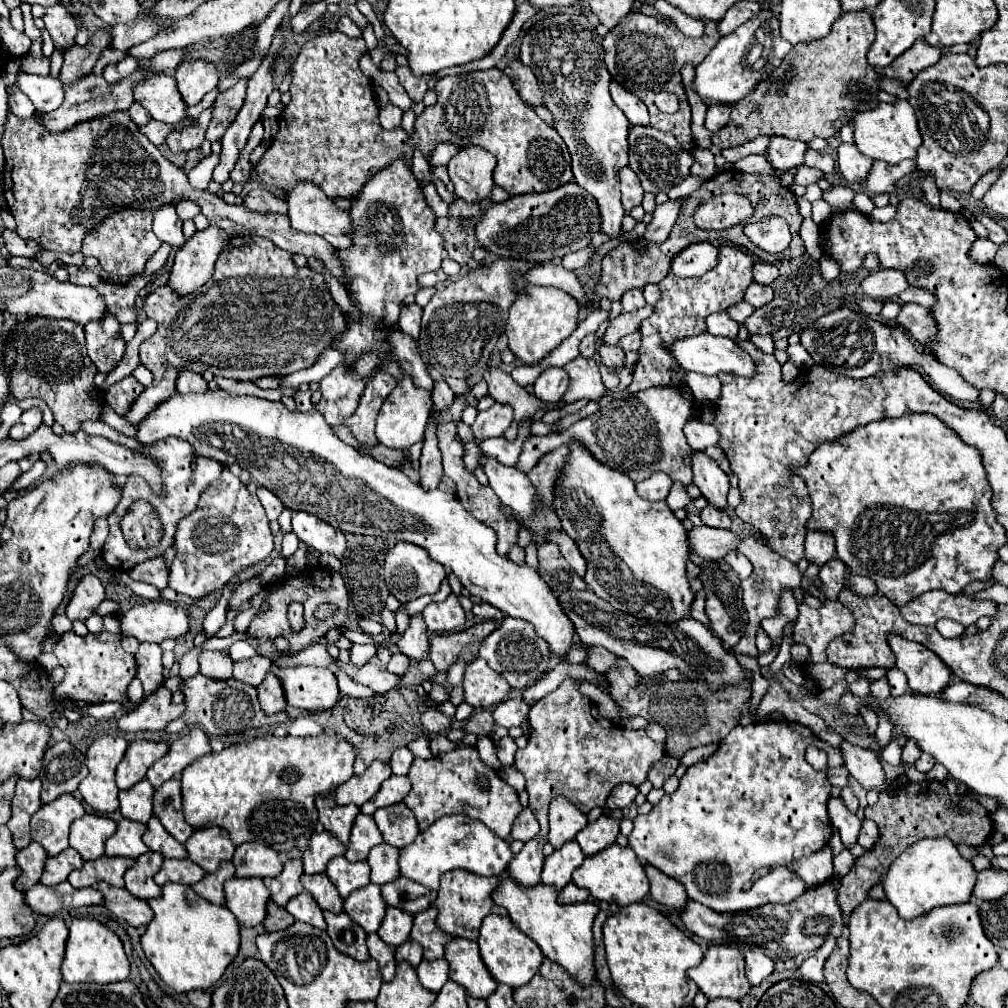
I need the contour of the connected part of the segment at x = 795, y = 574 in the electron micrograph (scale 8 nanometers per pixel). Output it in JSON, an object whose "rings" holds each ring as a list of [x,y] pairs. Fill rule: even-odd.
{"rings":[[[745,536],[743,542],[739,544],[739,552],[745,554],[751,564],[753,564],[753,572],[747,580],[741,580],[741,590],[743,590],[743,604],[745,604],[745,610],[749,614],[749,626],[741,638],[741,642],[733,648],[737,654],[747,654],[747,656],[753,656],[757,658],[759,656],[759,650],[755,646],[755,632],[757,632],[757,626],[763,618],[771,618],[771,616],[777,616],[779,612],[779,598],[781,598],[781,592],[783,590],[795,590],[801,586],[801,580],[803,580],[803,574],[797,570],[795,564],[783,560],[783,556],[779,556],[777,552],[769,550],[767,546],[763,546],[761,538],[759,536]]]}

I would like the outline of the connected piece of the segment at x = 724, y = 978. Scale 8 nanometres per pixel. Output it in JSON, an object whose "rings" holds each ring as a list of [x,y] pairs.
{"rings":[[[725,944],[711,946],[703,962],[687,970],[687,976],[709,1000],[741,1000],[751,988],[743,970],[743,952]]]}

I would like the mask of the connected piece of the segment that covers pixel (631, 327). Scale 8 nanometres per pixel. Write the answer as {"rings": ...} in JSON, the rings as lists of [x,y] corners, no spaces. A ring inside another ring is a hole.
{"rings":[[[645,306],[641,310],[635,310],[631,314],[619,314],[611,326],[607,328],[605,336],[603,336],[603,344],[607,346],[615,346],[623,336],[631,334],[631,332],[637,332],[639,330],[639,324],[643,318],[647,318],[649,314],[653,314],[653,308],[651,306]]]}

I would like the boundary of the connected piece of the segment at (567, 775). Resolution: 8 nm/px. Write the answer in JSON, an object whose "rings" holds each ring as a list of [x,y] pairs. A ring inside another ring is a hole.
{"rings":[[[565,678],[557,690],[531,706],[529,742],[515,754],[515,768],[527,782],[529,808],[541,824],[539,834],[525,844],[509,866],[509,878],[523,888],[541,884],[541,868],[545,860],[541,848],[547,842],[547,812],[553,798],[565,796],[585,814],[595,806],[603,808],[615,786],[623,782],[633,786],[643,784],[651,766],[665,754],[665,746],[647,738],[645,730],[631,730],[615,726],[607,718],[597,718],[595,706],[579,694],[579,684],[581,680],[577,678]]]}

